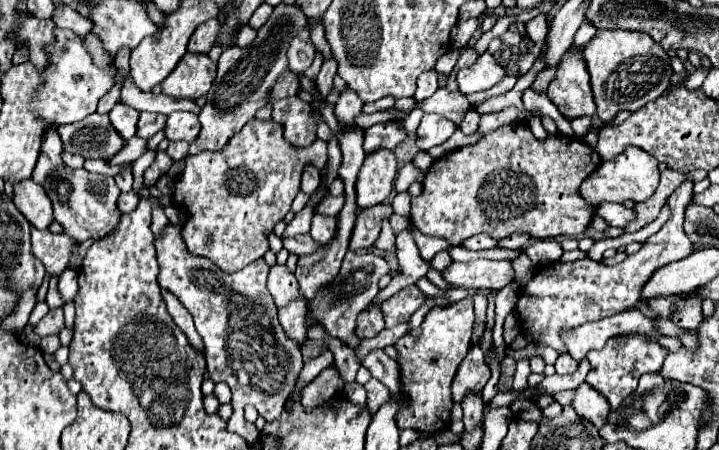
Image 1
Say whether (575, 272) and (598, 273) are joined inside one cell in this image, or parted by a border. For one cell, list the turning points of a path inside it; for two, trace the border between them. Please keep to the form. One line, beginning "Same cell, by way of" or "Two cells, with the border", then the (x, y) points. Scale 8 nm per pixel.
Same cell, by way of (587, 273)

